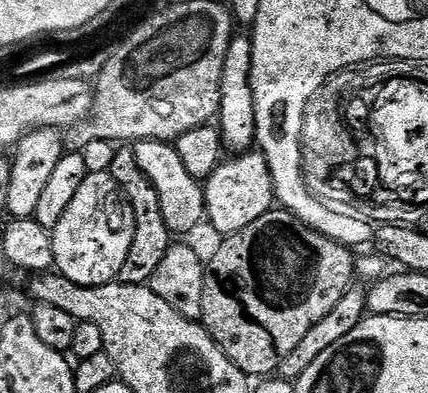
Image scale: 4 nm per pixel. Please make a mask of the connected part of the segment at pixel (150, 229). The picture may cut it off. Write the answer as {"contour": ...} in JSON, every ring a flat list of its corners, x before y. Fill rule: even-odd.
{"contour":[[118,148,111,172,114,179,120,184,122,194,131,210,133,223,133,238,121,268,117,270,117,281,123,284,144,285,152,279,155,267,162,262,163,255,169,249,171,234,168,227,163,223,163,215,157,206,157,196,153,186,137,168,137,161,133,158,132,148]]}

